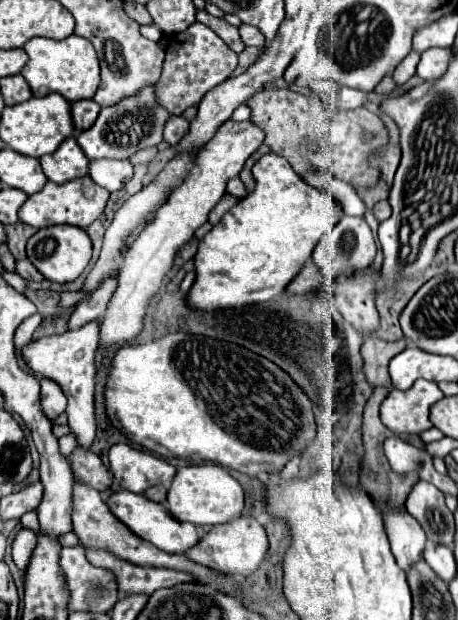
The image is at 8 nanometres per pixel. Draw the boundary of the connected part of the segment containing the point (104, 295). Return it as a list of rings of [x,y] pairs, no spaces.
[[[115,278],[103,282],[101,288],[97,288],[97,292],[83,304],[77,306],[77,310],[71,314],[69,318],[69,330],[75,330],[75,328],[81,328],[83,324],[95,320],[95,318],[101,318],[105,308],[107,308],[107,302],[111,298],[111,292],[115,290]]]

